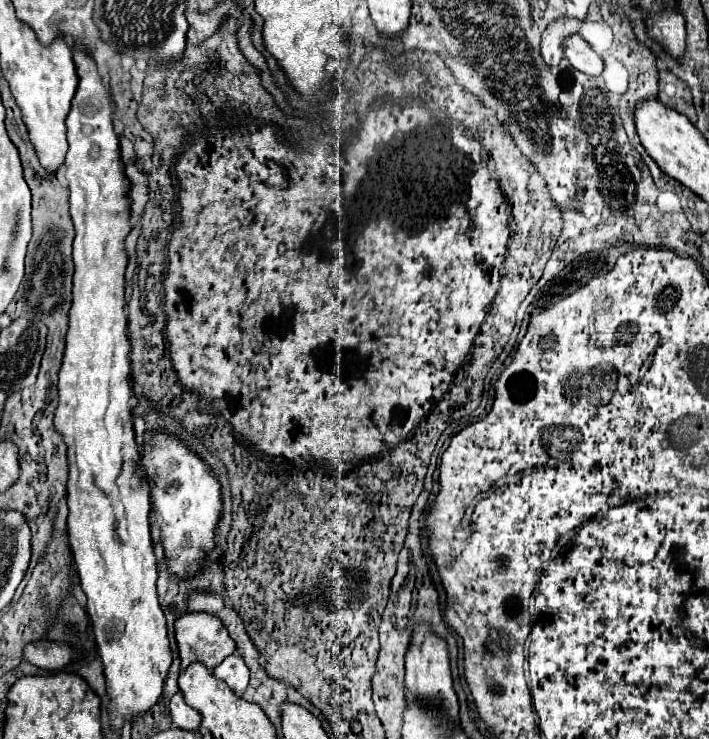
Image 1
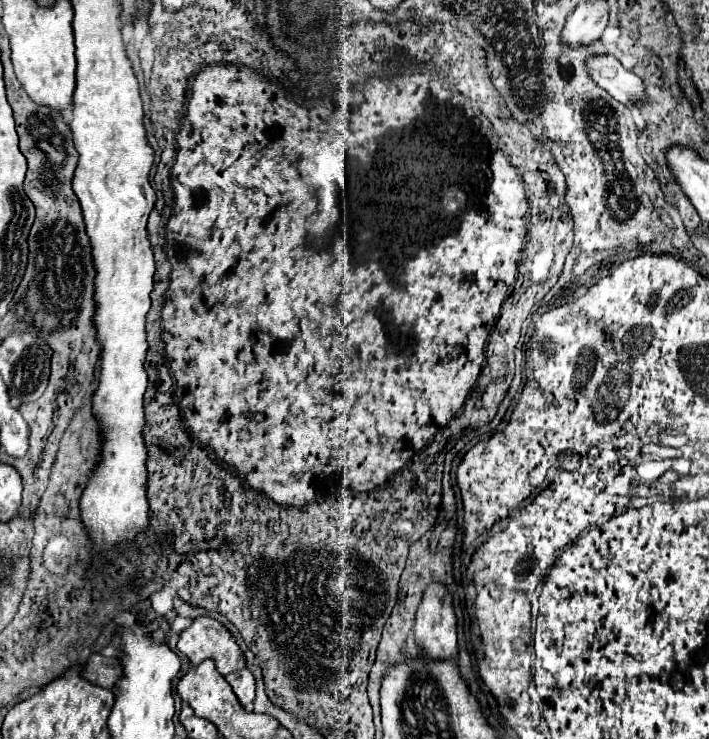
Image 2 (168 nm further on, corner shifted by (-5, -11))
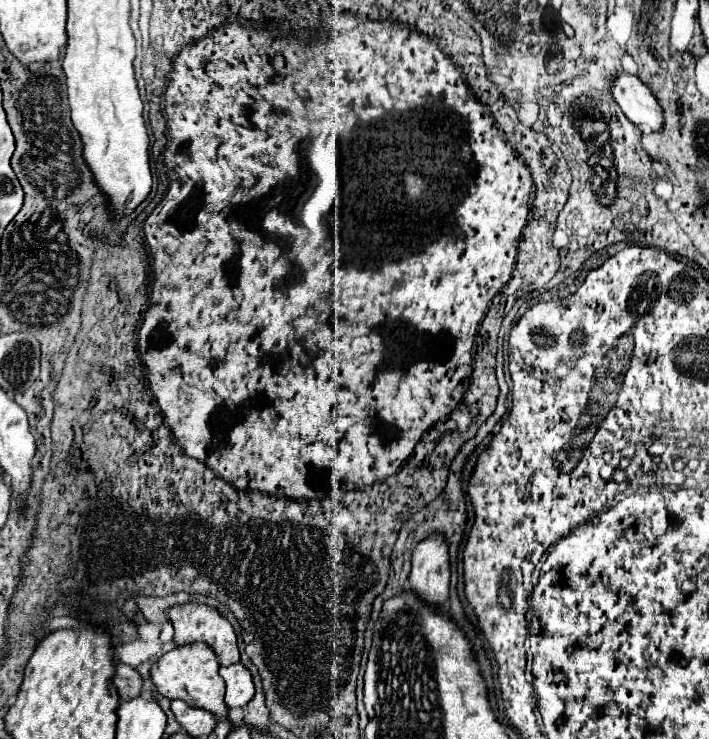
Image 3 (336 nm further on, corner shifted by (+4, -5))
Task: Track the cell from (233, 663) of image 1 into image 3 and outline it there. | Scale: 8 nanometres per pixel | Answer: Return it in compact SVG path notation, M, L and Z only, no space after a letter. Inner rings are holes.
M235 663L229 667L221 667L219 673L227 685L225 703L229 707L243 707L255 693L253 679L251 679L251 673L247 671L247 667L243 663Z

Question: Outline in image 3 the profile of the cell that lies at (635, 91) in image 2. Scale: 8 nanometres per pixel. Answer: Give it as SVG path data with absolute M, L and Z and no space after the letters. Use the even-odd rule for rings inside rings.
M619 73L609 85L613 101L621 107L631 123L643 127L641 131L659 131L663 125L661 105L657 103L651 89L631 73Z

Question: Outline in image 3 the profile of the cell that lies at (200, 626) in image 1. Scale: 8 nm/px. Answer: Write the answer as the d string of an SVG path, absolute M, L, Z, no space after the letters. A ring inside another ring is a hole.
M187 603L187 605L171 607L167 615L169 615L169 621L175 627L175 643L177 645L189 645L189 643L201 641L201 643L207 643L215 651L215 655L217 655L217 659L219 659L219 663L223 667L233 665L233 663L239 661L239 649L237 649L235 631L233 631L231 623L225 617L221 617L219 611L215 611L215 609L207 607L207 605Z

